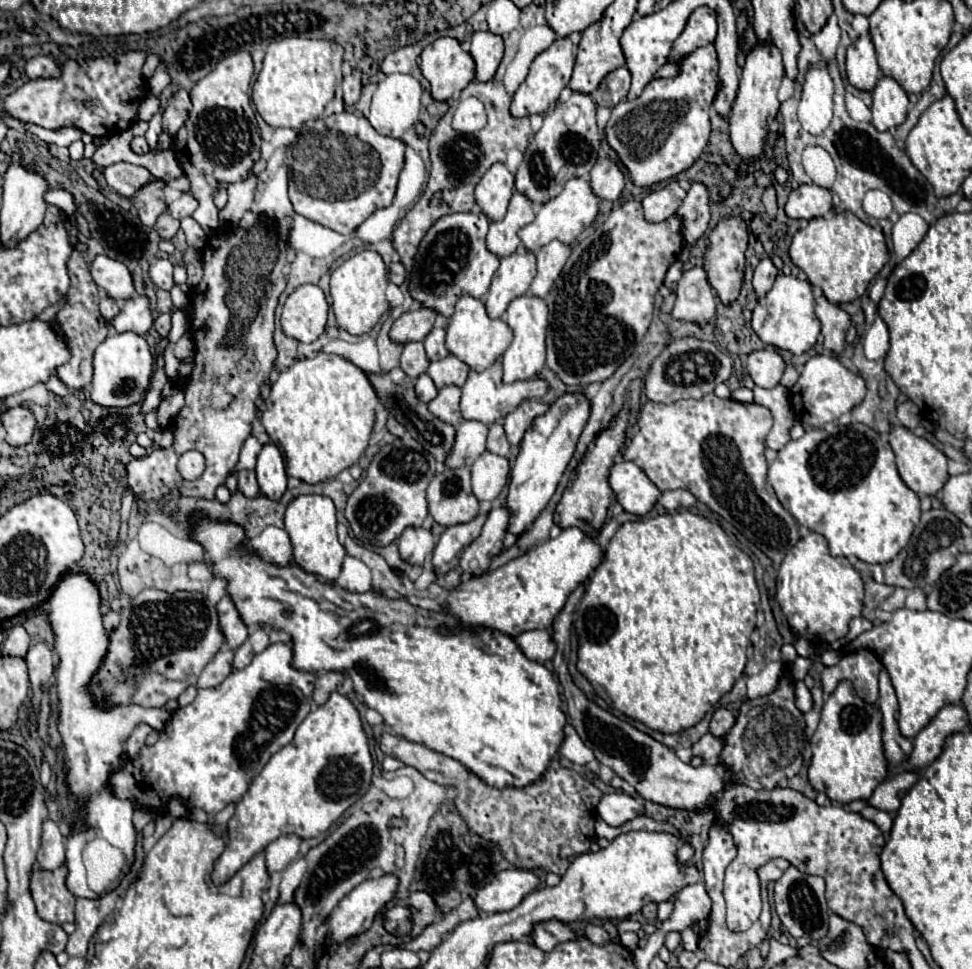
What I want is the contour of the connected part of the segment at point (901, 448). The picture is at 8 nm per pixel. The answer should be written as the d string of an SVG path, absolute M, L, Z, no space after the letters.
M894 425L890 431L890 445L894 449L896 455L896 465L898 465L898 473L902 477L902 481L916 493L924 493L934 497L948 481L948 457L936 449L932 443L928 443L924 437L914 435L912 431L908 431L902 425Z

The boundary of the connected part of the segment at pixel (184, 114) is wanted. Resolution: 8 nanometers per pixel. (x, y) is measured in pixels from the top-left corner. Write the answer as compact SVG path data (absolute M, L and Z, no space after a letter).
M174 93L172 99L170 99L168 105L166 105L162 127L164 127L164 131L166 131L170 137L176 137L178 129L184 125L186 119L188 119L188 109L186 109L186 105L184 105L184 99L178 97L178 93Z

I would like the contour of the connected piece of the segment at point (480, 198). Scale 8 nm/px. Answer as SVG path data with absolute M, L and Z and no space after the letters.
M494 163L476 185L476 203L492 221L506 215L508 201L514 193L514 175L504 163Z

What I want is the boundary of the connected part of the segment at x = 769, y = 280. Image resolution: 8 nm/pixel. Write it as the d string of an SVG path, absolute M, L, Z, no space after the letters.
M762 257L758 267L754 269L754 279L752 279L752 285L754 285L754 291L758 297L764 297L772 289L776 275L778 275L778 269L770 261L770 257Z

